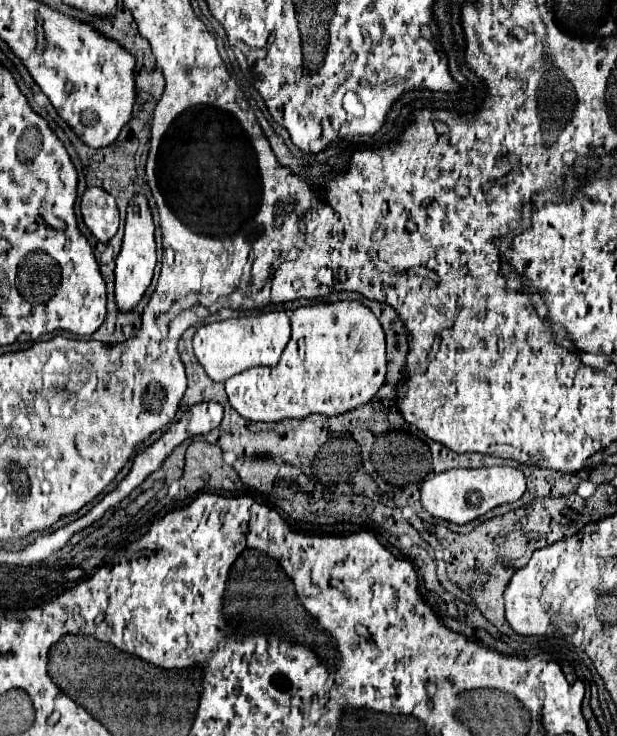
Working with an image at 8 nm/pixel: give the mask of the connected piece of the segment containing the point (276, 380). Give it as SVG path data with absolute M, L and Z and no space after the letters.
M358 301L318 303L310 307L298 307L290 315L292 337L280 357L278 367L256 367L238 373L226 381L226 393L230 405L250 421L282 421L304 419L308 415L342 415L366 405L386 381L386 345L384 331L376 315Z

